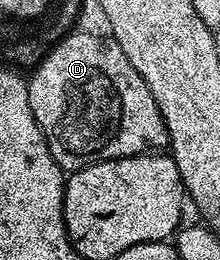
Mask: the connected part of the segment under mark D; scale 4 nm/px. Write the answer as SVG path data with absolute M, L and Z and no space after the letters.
M78 30L63 36L62 39L47 52L43 59L35 65L27 80L27 89L29 90L29 106L33 110L33 118L37 118L37 126L41 126L41 130L45 134L47 145L53 154L53 158L65 170L84 168L85 166L96 164L102 160L120 160L126 156L141 156L147 153L155 154L168 147L167 126L163 121L161 110L149 90L149 86L145 82L145 78L141 78L141 74L137 74L133 62L129 62L129 58L125 58L125 50L121 50L121 46L112 37L94 36L93 34L83 33Z

